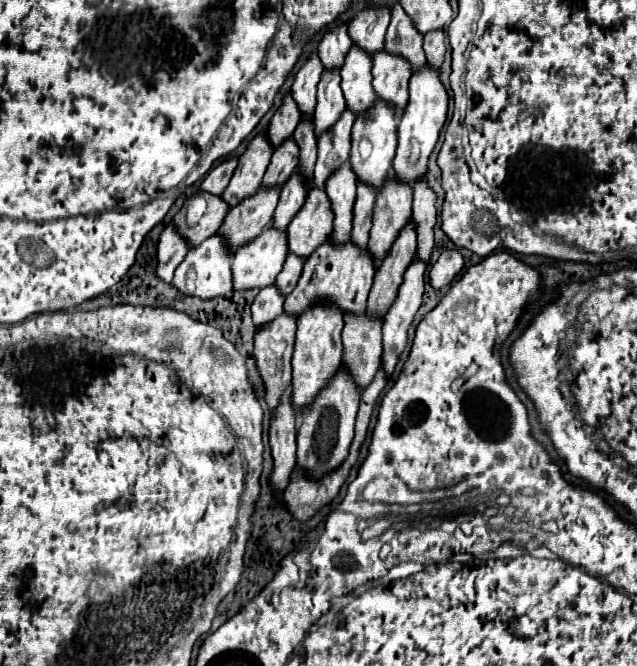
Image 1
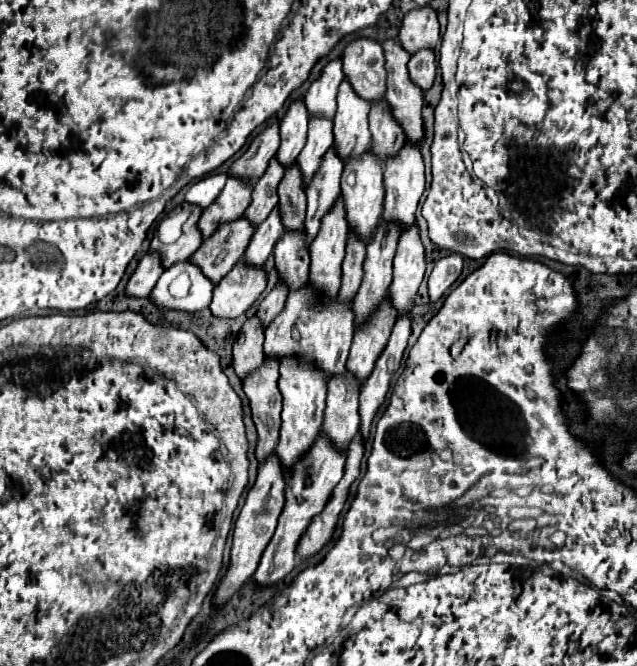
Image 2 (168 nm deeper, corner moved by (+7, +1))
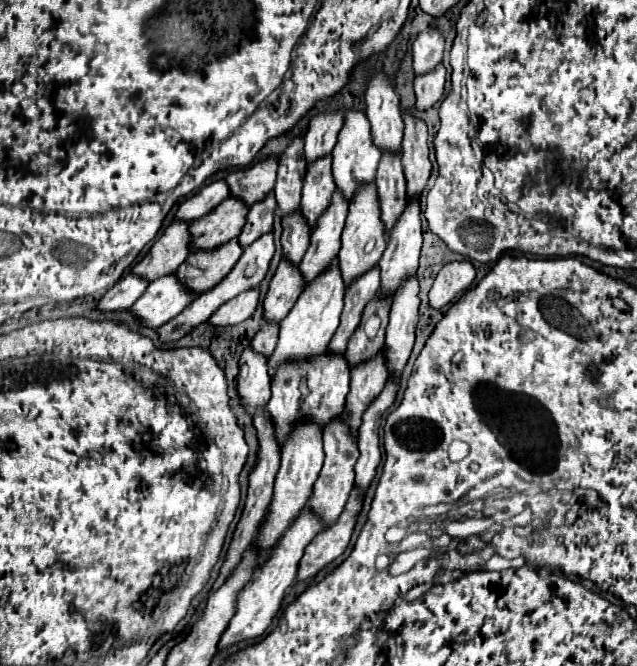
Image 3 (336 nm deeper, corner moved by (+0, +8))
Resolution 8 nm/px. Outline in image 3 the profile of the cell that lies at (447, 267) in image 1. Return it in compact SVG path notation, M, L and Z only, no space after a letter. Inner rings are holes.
M454 260L442 266L442 270L436 274L434 286L430 290L430 306L442 308L450 300L454 300L458 294L468 290L476 278L476 270L468 260Z

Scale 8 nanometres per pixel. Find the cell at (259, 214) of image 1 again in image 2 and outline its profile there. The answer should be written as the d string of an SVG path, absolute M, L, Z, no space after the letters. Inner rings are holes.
M243 217L235 223L225 223L215 235L211 235L211 239L201 243L189 261L197 265L211 283L217 285L235 267L235 263L243 259L253 231L255 229L249 227Z

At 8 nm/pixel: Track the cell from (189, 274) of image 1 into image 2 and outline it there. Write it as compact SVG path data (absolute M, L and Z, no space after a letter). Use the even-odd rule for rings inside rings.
M183 261L163 271L157 285L149 293L149 299L157 309L197 313L209 307L211 295L213 283L207 281L199 267Z

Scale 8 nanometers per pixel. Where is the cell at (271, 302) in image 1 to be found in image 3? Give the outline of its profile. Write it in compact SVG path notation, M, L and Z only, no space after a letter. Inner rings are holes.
M250 344L244 348L242 356L240 356L240 374L238 374L238 394L244 402L244 406L248 408L248 412L254 412L256 408L266 408L268 400L270 400L270 376L268 376L268 358L266 356L258 356L258 352L254 352L254 348L250 348Z

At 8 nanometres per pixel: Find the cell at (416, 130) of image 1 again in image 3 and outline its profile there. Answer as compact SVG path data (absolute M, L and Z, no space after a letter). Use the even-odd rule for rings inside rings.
M406 196L406 206L398 224L388 234L388 246L378 262L382 270L382 294L394 294L402 280L412 276L418 268L418 256L422 246L422 222L420 204L416 196Z

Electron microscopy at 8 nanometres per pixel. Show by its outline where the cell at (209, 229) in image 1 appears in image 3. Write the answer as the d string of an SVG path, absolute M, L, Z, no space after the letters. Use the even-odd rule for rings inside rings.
M172 220L164 234L152 244L148 254L132 268L134 274L156 280L160 276L172 274L190 254L190 226L182 220Z

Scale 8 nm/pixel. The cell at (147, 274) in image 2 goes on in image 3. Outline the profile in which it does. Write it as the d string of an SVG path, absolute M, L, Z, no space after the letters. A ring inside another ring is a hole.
M130 272L114 288L110 288L106 292L106 296L98 302L96 308L104 310L104 312L116 312L116 310L130 308L134 304L134 300L138 300L138 296L142 296L142 292L148 284L150 284L148 280L142 280L142 276L134 276Z

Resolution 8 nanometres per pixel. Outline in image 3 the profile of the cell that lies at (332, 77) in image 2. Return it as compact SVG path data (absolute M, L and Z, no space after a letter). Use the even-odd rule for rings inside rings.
M344 108L318 112L312 116L306 132L306 148L304 148L308 162L332 152L342 124L344 124Z

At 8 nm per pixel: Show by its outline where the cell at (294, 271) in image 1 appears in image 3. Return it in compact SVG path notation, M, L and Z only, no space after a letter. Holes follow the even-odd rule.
M264 320L252 340L254 350L262 352L264 356L272 356L276 342L278 342L278 328L280 328L280 324L274 324L272 320Z

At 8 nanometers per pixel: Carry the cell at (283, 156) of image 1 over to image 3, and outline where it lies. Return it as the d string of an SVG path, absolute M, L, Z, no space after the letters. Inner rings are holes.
M270 192L270 196L266 196L266 200L260 200L258 204L250 206L250 212L246 216L246 224L238 236L242 246L250 246L256 238L260 238L262 234L272 230L276 206L278 206L278 202L274 200L274 192Z

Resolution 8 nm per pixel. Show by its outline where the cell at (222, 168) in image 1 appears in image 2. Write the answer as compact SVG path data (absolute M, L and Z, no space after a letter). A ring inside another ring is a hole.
M209 175L203 177L201 181L197 181L195 185L191 185L191 189L185 195L185 201L191 205L197 205L201 209L207 209L221 193L221 189L225 187L227 175Z

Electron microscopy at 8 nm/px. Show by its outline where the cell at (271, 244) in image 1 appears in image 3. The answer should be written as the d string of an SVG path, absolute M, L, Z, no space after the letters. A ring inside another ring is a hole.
M250 288L238 296L234 296L232 300L228 300L226 304L222 304L212 316L210 322L216 326L234 326L244 322L246 318L250 318L258 306L258 298L260 298L260 290L258 288Z

